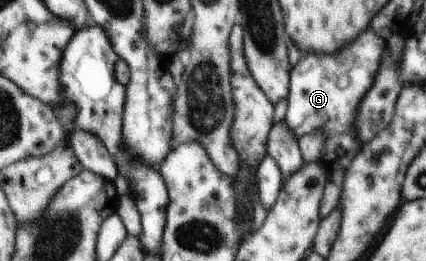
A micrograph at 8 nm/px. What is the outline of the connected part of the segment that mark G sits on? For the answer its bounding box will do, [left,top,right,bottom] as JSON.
[284,31,386,219]

